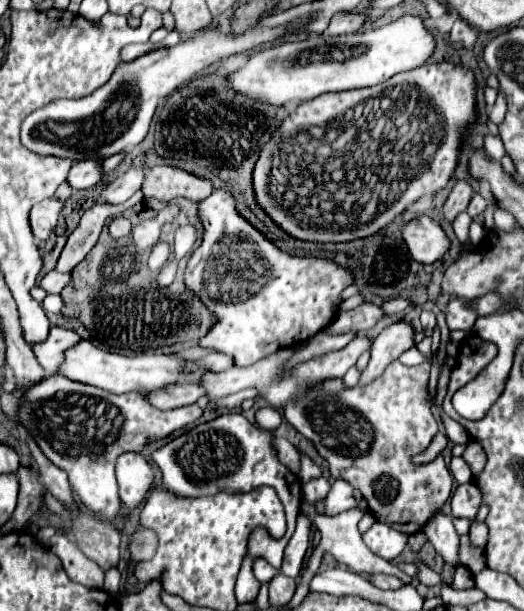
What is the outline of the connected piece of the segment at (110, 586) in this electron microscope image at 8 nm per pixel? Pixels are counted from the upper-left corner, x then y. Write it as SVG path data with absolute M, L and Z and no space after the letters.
M108 569L108 571L106 571L104 589L106 589L110 595L118 595L118 593L120 593L118 585L120 585L120 573L118 573L118 569Z

